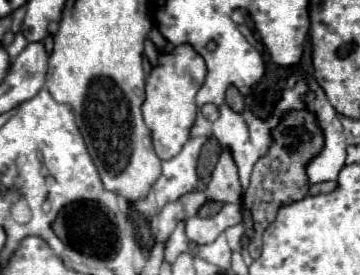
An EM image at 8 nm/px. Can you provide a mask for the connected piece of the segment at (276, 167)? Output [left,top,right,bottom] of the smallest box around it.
[243,109,325,259]

